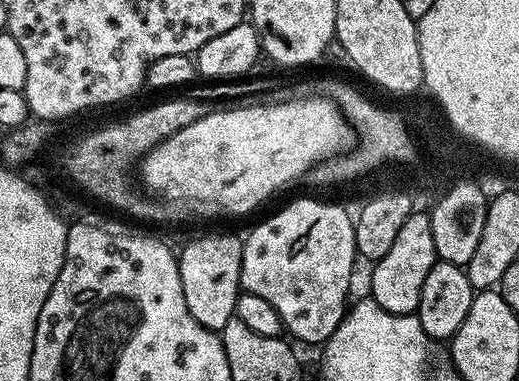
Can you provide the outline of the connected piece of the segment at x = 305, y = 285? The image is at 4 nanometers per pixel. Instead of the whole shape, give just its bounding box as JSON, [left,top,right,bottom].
[241,197,358,346]

